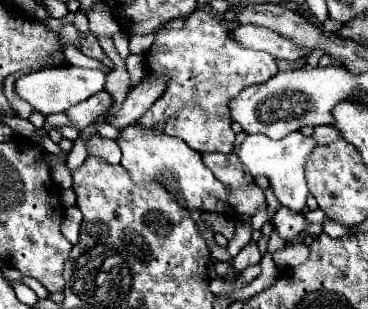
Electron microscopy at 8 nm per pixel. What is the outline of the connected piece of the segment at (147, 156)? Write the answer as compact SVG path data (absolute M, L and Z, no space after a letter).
M131 124L127 128L123 128L119 132L117 144L123 152L121 164L127 168L127 172L131 174L131 178L139 184L143 182L161 182L159 174L161 172L169 172L179 186L179 196L177 200L181 202L183 208L195 208L195 210L203 210L203 212L221 212L221 214L231 214L231 210L235 214L255 214L257 208L265 202L265 194L263 190L253 184L247 190L231 190L229 186L223 186L213 174L211 170L207 170L207 166L201 160L201 154L191 150L181 138L173 138L161 132L151 132L145 126L139 124Z

